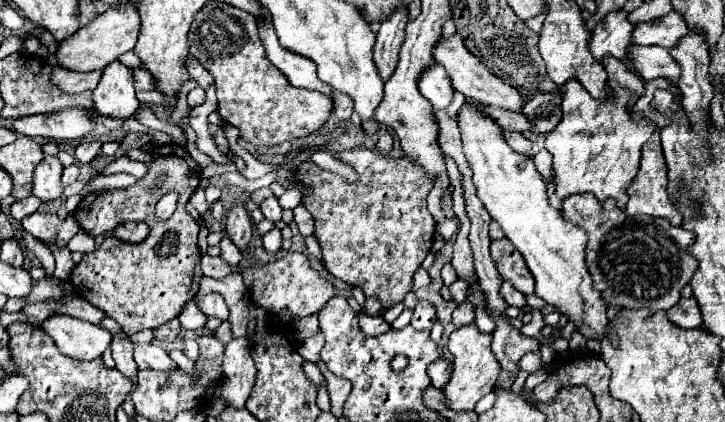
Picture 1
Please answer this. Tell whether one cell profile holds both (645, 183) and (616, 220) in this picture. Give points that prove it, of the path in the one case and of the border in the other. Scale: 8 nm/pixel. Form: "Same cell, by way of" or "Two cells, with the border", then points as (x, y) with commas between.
Two cells, with the border (624, 210), (624, 212), (630, 216), (641, 214), (651, 217), (660, 217), (668, 219), (671, 222), (671, 225), (682, 226)

